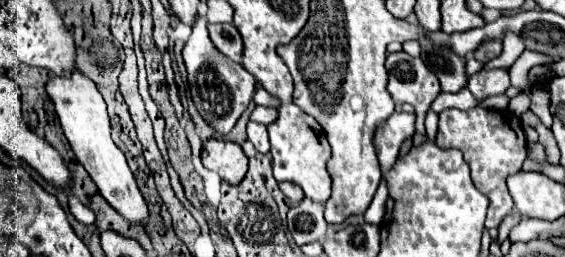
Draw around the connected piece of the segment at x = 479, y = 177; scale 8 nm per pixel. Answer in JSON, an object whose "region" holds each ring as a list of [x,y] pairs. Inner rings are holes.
{"region":[[[475,106],[471,110],[443,110],[439,114],[439,134],[435,142],[441,148],[457,148],[463,152],[475,186],[491,200],[485,226],[497,228],[503,216],[513,210],[507,176],[519,172],[523,160],[527,158],[527,140],[521,128],[521,120],[511,112],[495,112],[481,106]]]}

